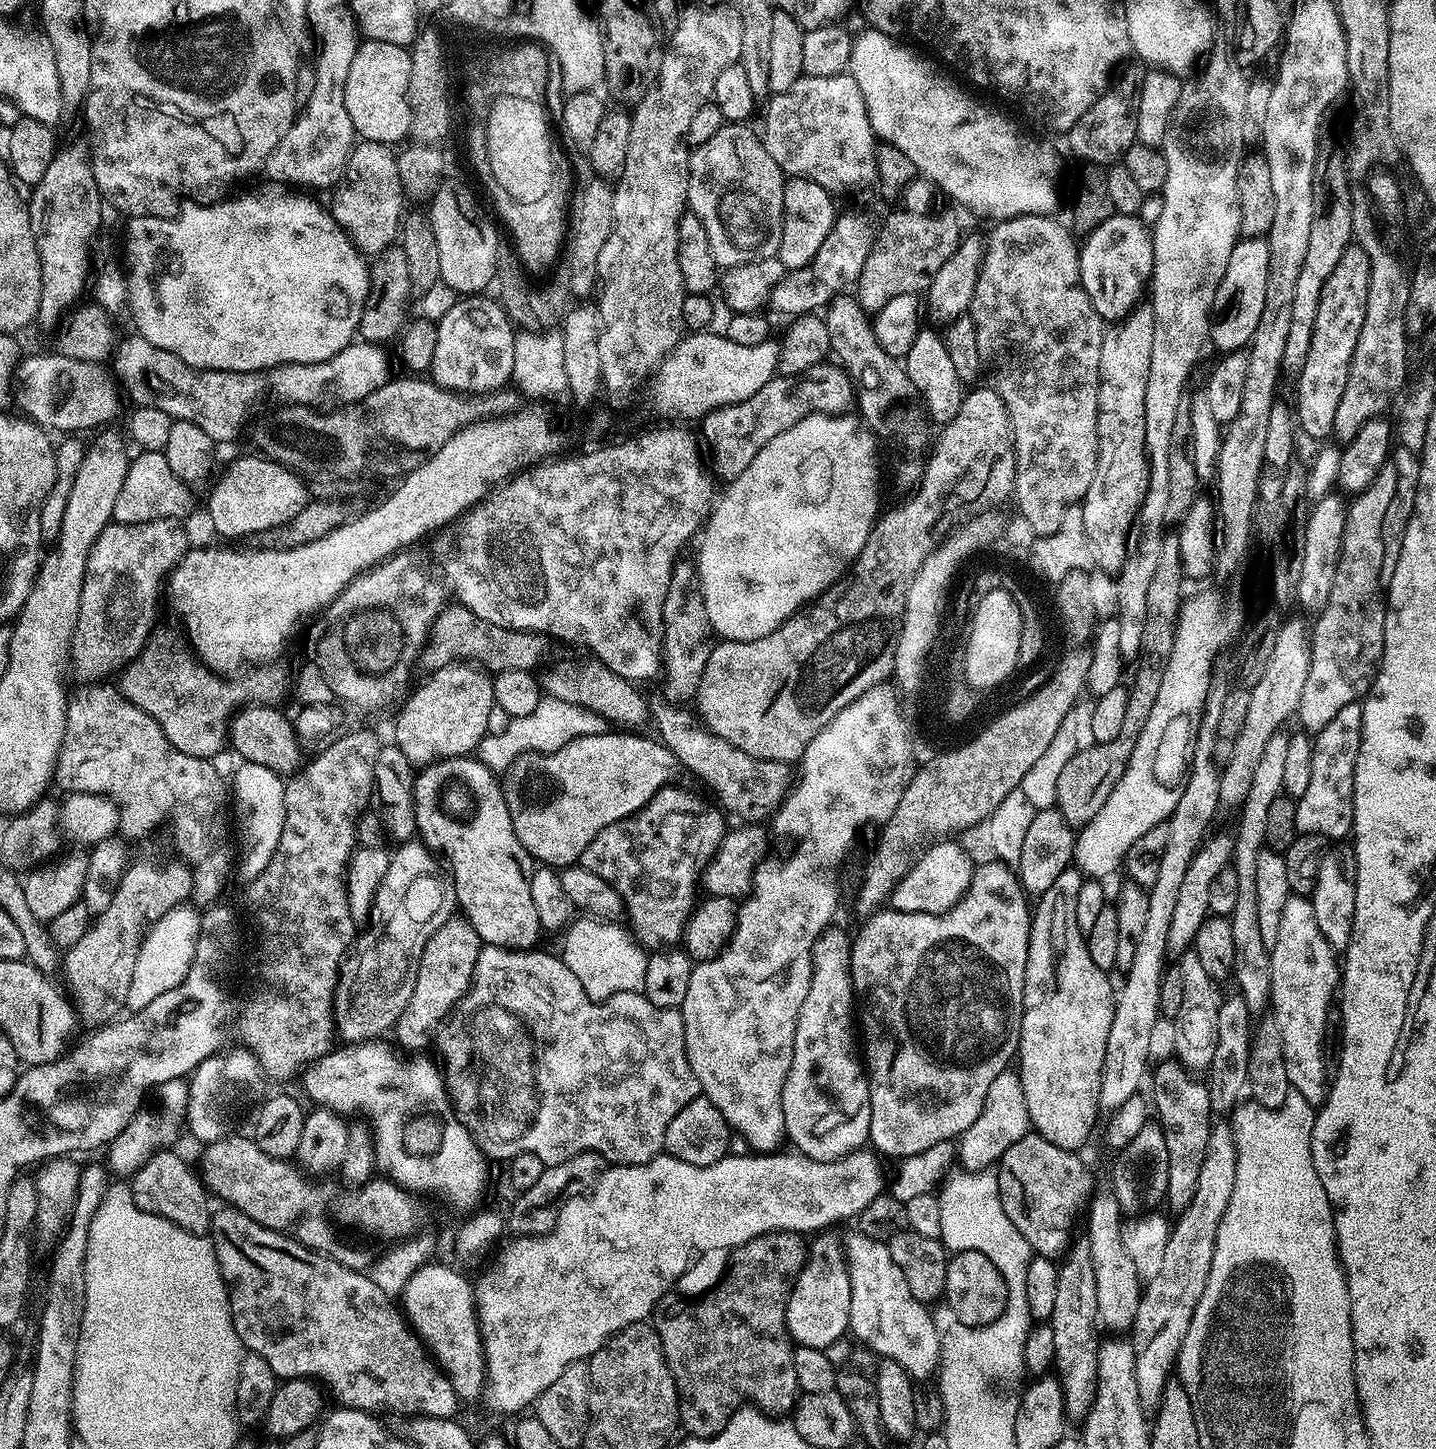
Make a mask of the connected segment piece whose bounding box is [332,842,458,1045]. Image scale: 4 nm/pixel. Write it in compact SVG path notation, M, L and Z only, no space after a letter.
M404 842L395 853L391 853L388 869L382 882L372 898L372 905L368 909L366 923L368 929L361 931L355 937L350 948L350 958L341 963L338 971L336 988L332 997L332 1018L335 1031L341 1036L341 1041L349 1045L361 1042L372 1042L384 1031L395 1029L396 1019L406 1010L410 1002L410 994L414 994L416 975L420 959L426 950L426 942L430 942L432 935L446 923L453 919L457 911L456 890L452 886L449 873L442 867L441 861L435 860L433 853L423 843Z

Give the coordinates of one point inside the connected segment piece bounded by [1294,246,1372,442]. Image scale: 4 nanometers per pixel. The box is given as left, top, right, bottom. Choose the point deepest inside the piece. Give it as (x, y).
(1342, 309)

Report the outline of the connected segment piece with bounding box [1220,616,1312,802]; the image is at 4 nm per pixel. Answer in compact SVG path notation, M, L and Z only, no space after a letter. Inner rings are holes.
M1292 616L1281 623L1275 639L1274 650L1267 661L1266 670L1258 684L1250 688L1250 711L1246 714L1246 726L1242 726L1242 734L1238 734L1238 742L1234 744L1234 754L1228 764L1223 765L1220 773L1220 795L1225 801L1241 801L1245 793L1250 790L1250 782L1254 782L1254 766L1258 766L1258 758L1262 758L1262 749L1273 734L1284 726L1288 719L1295 717L1300 710L1302 690L1306 687L1306 678L1310 674L1310 660L1312 658L1312 636L1310 624L1300 616Z

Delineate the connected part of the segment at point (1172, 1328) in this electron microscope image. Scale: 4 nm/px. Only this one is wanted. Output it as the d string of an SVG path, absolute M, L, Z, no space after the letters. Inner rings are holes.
M1228 1122L1213 1123L1210 1142L1206 1142L1206 1158L1202 1158L1202 1170L1198 1174L1198 1186L1194 1186L1190 1206L1175 1217L1162 1267L1156 1277L1143 1285L1138 1314L1130 1326L1132 1349L1136 1351L1138 1398L1145 1406L1159 1405L1162 1390L1173 1375L1174 1363L1184 1345L1186 1330L1190 1330L1190 1318L1194 1318L1198 1298L1202 1298L1202 1290L1206 1290L1218 1226L1222 1222L1222 1214L1226 1214L1226 1206L1230 1206L1230 1194L1234 1194L1235 1173L1236 1143L1232 1125Z

